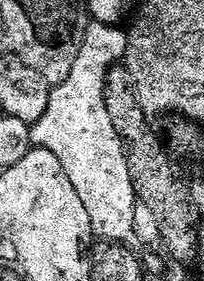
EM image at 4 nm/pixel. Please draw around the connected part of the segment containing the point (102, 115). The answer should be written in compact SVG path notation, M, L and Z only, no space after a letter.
M100 21L88 22L82 39L81 50L73 68L62 83L51 90L47 109L41 119L32 124L30 139L34 148L52 151L61 162L65 175L73 185L73 189L81 198L81 203L89 214L92 234L100 240L117 241L132 251L140 259L147 253L147 247L135 235L134 216L137 198L133 191L133 181L129 174L128 160L125 159L123 144L117 129L110 120L106 110L104 87L108 72L112 66L120 64L128 49L127 32L116 25L103 24Z

